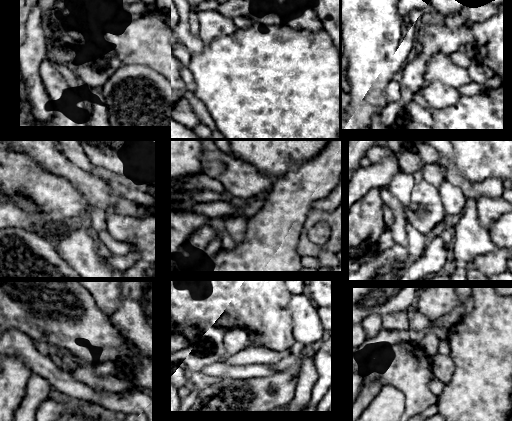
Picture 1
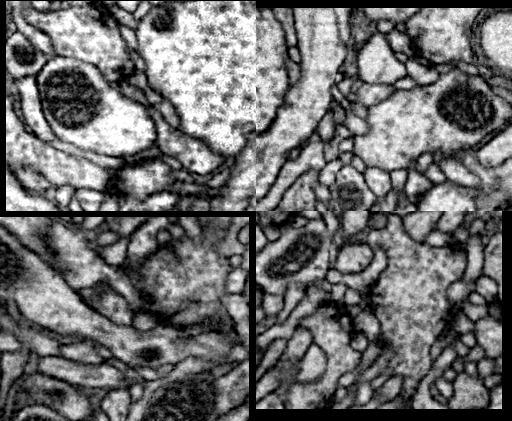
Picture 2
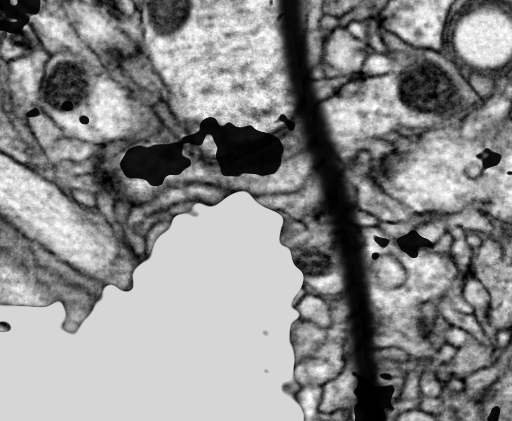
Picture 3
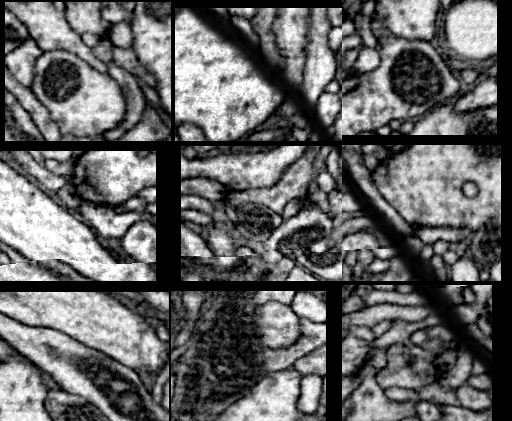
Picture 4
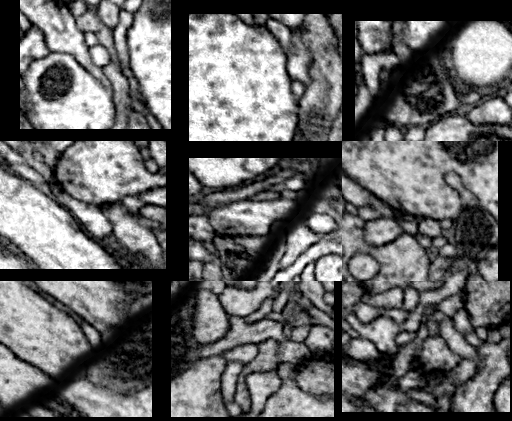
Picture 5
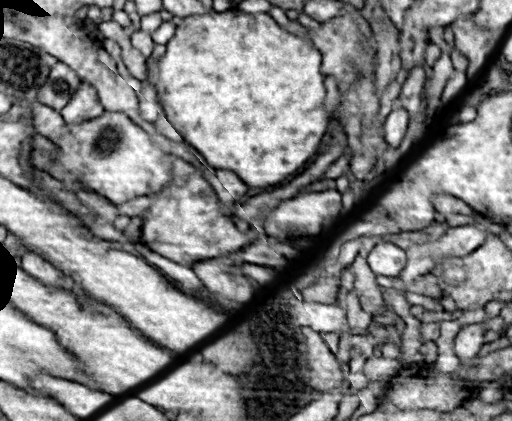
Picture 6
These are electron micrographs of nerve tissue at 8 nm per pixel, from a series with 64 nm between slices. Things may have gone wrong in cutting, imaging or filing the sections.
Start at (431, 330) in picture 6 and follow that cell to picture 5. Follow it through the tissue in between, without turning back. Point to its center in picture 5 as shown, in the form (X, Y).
(353, 292)

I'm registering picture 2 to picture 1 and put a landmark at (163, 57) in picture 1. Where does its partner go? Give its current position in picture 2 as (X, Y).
(94, 44)

